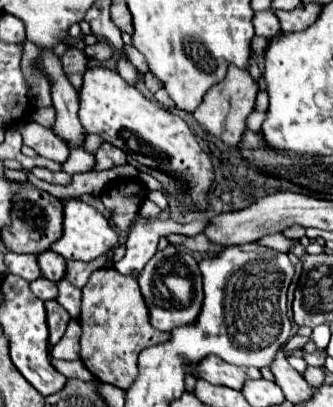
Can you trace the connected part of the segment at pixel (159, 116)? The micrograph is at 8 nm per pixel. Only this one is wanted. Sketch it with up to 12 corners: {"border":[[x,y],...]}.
{"border":[[83,73],[79,121],[189,183],[205,209],[211,159],[189,125],[119,73]]}

